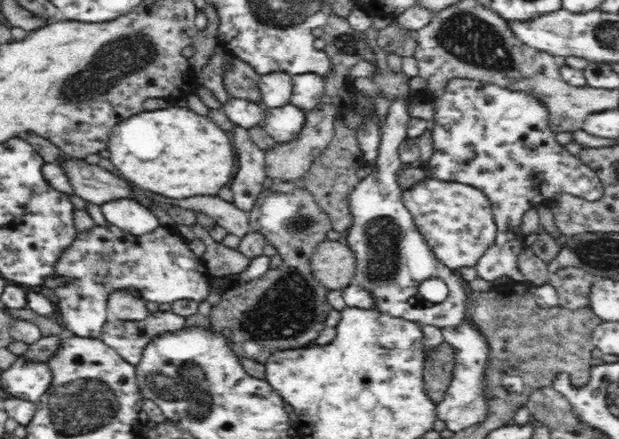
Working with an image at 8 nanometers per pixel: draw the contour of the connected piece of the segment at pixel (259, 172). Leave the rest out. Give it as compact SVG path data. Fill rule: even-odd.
M235 126L232 133L232 144L239 157L239 169L231 181L234 204L249 213L258 195L263 191L263 180L266 178L264 151L251 139L245 128Z

